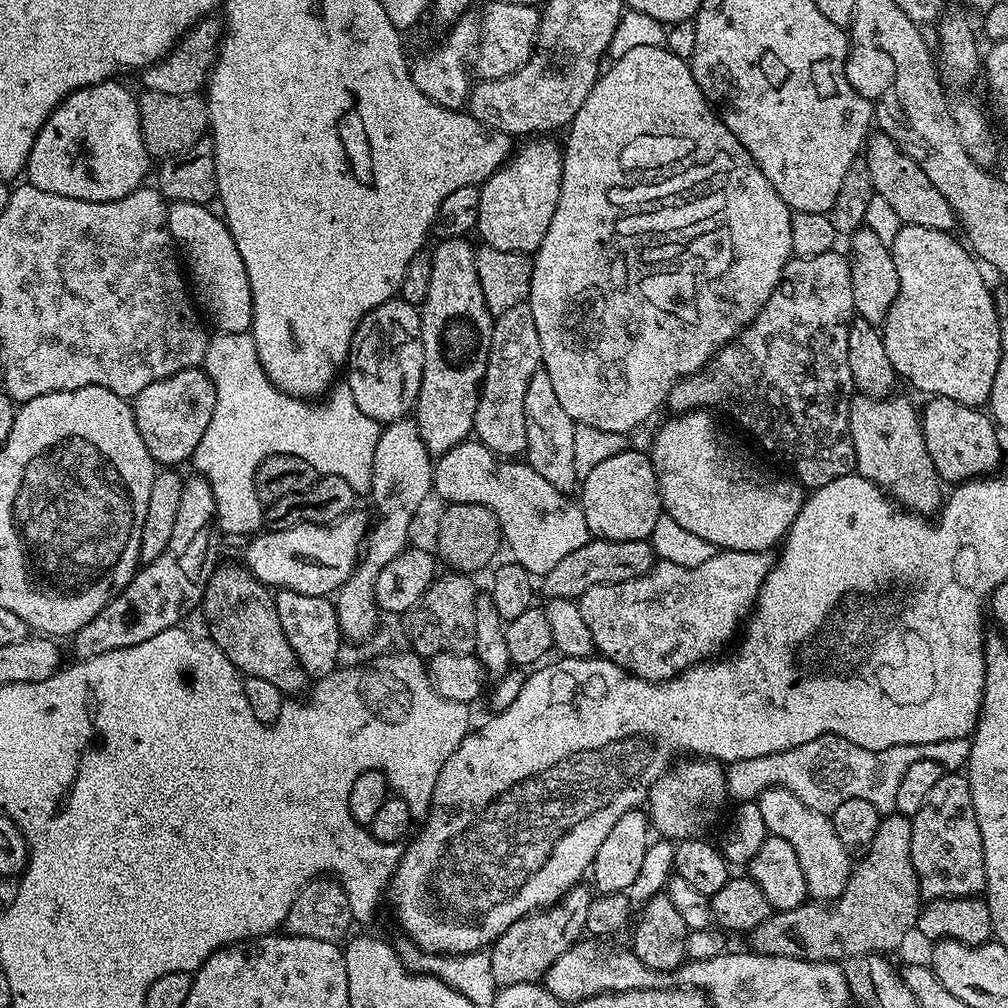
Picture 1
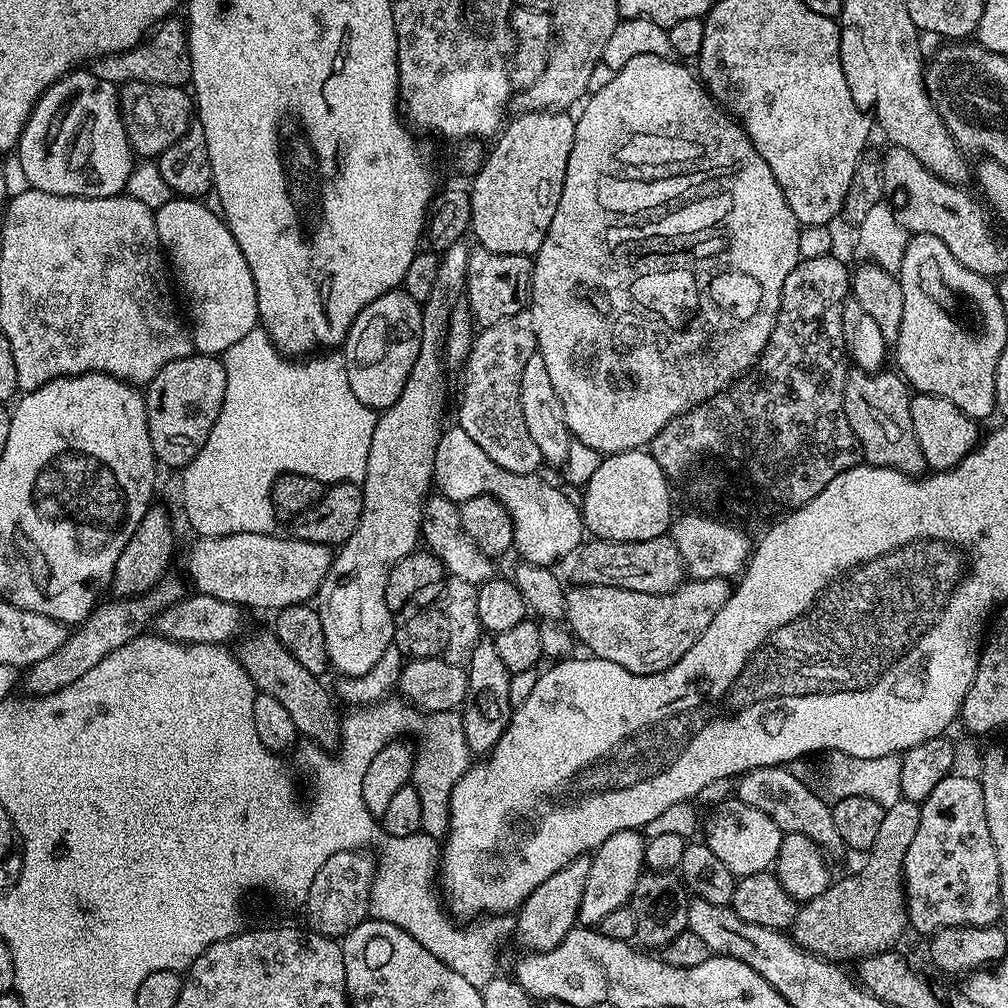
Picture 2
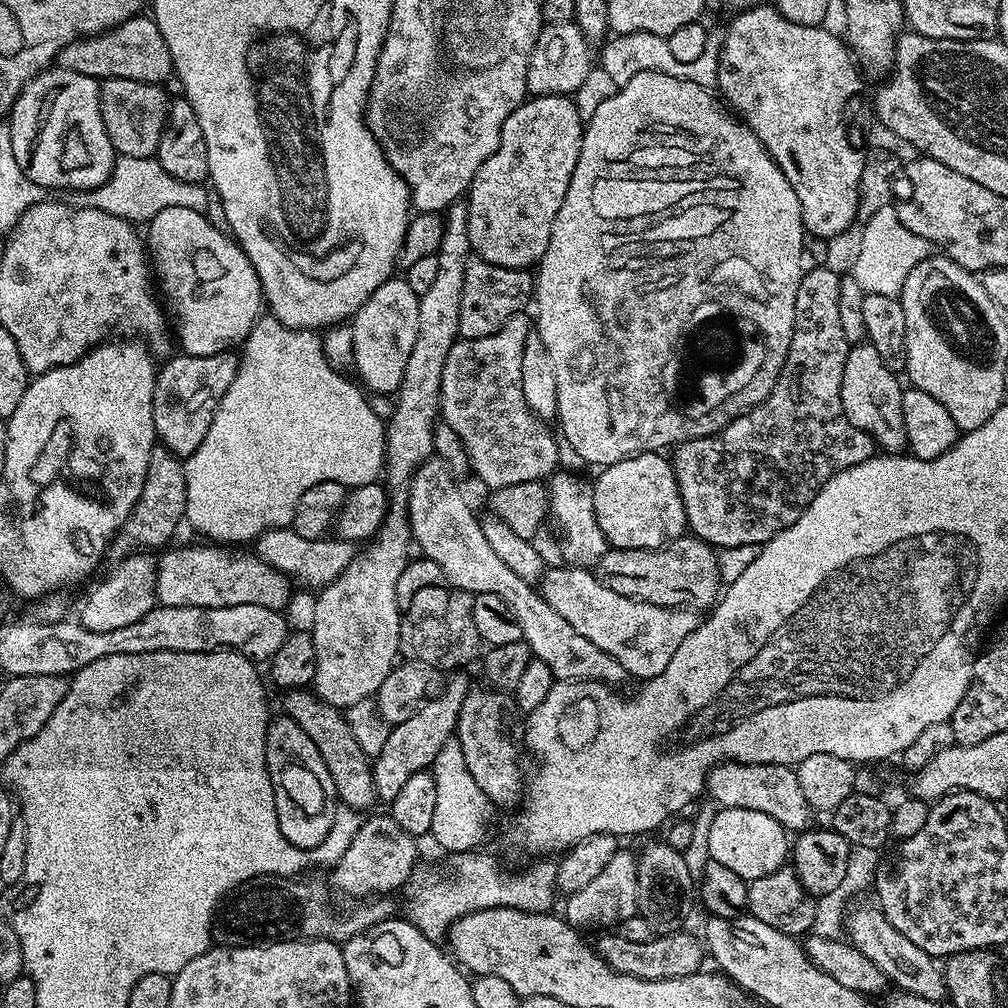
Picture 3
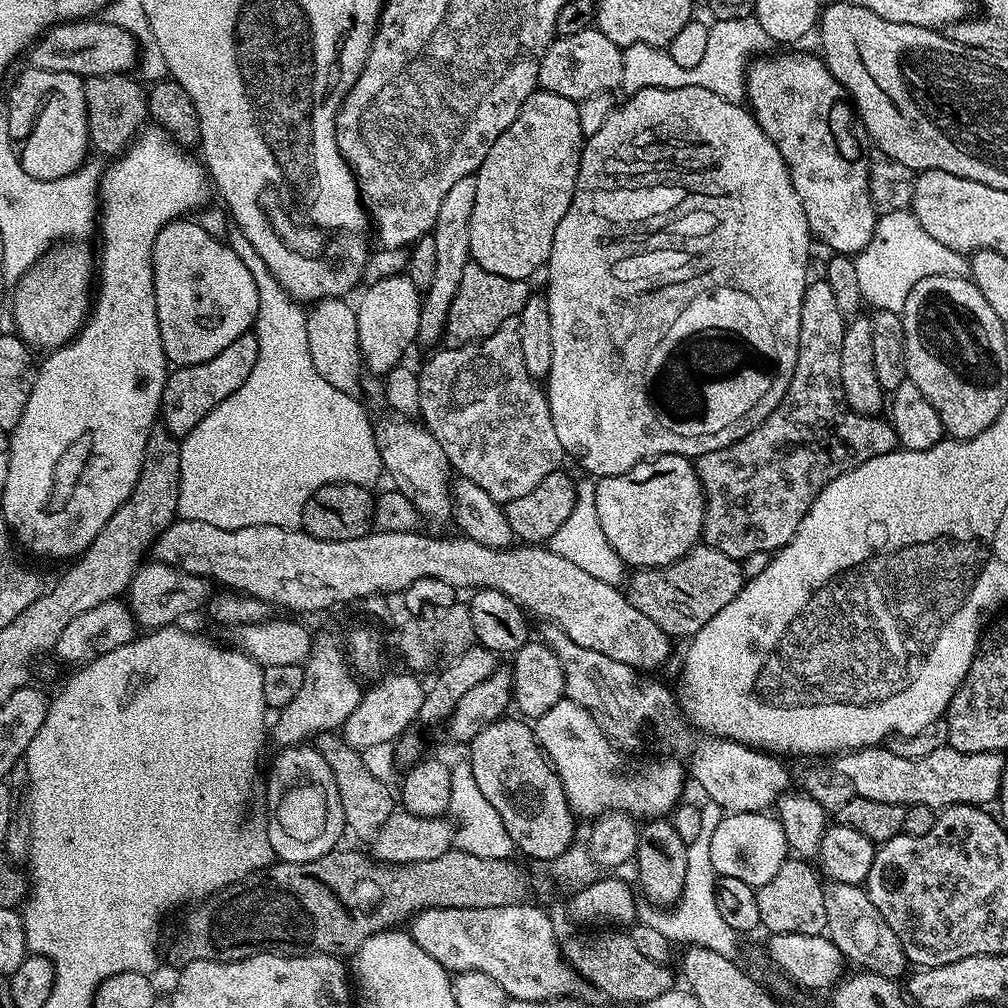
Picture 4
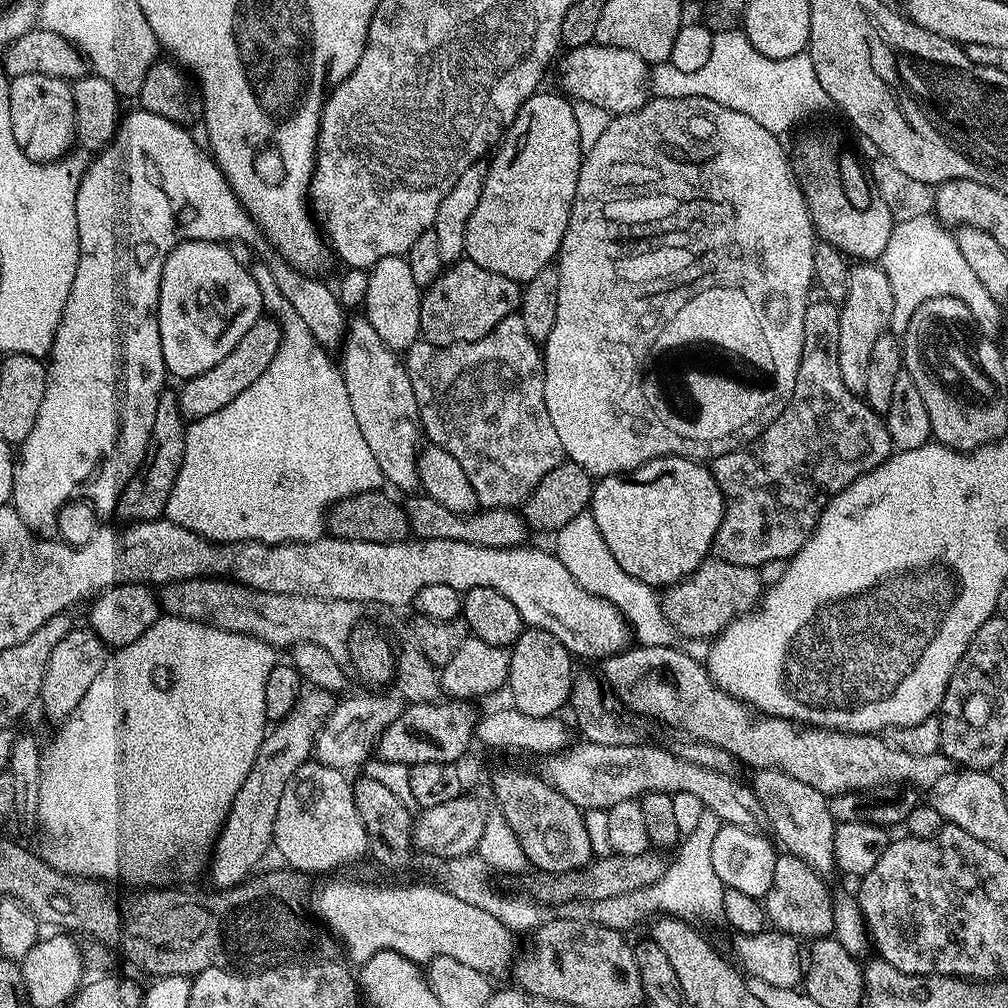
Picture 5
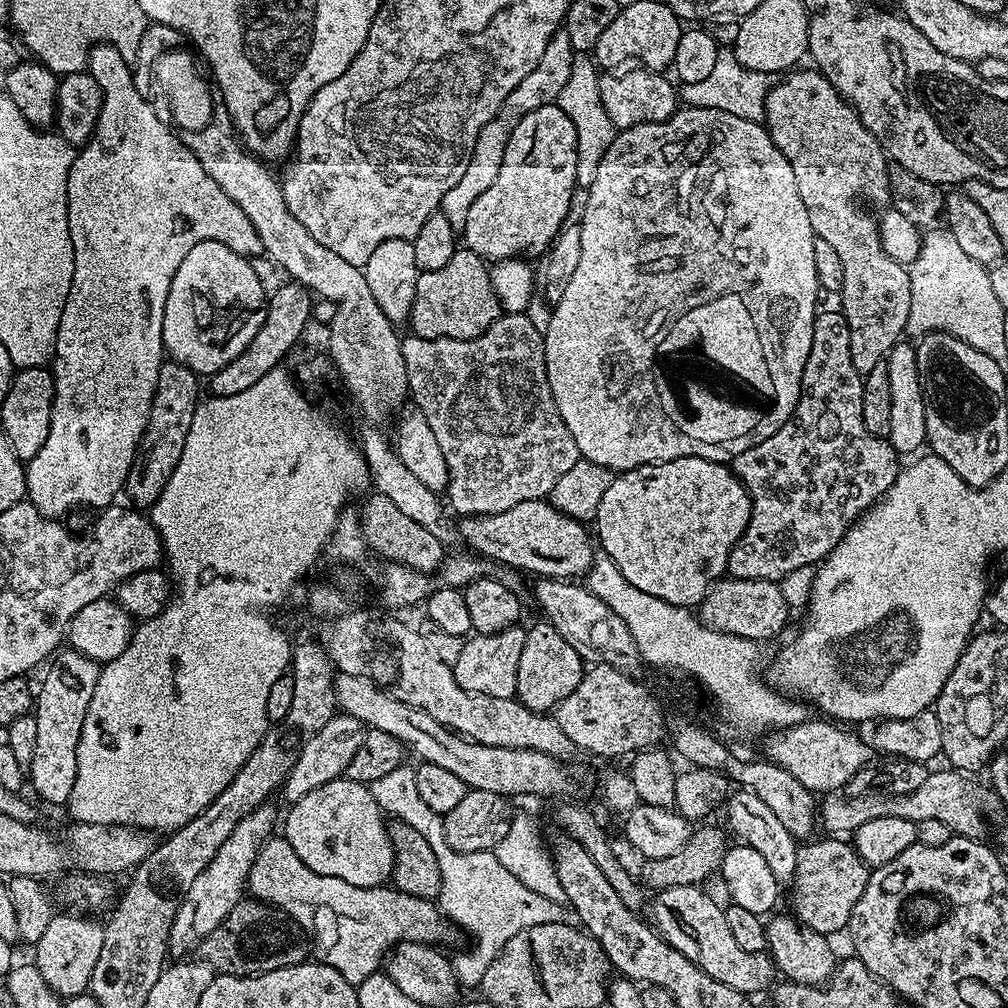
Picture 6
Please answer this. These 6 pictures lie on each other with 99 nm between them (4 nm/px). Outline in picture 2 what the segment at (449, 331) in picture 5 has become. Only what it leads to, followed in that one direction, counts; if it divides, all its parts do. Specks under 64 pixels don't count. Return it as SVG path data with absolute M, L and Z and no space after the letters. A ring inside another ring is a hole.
M479 246L469 247L462 296L468 313L481 329L494 326L494 322L502 322L502 318L510 318L510 314L518 314L529 307L532 294L532 262L531 256L494 254L494 250Z

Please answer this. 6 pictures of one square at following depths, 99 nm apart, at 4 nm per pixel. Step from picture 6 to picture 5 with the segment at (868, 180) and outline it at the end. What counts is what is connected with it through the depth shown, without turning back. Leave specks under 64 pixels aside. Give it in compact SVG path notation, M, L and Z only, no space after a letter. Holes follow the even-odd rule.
M856 262L848 269L848 290L846 298L839 305L840 321L838 322L838 370L842 370L842 382L846 382L846 390L863 394L866 390L866 369L870 362L870 354L874 342L889 331L891 314L894 312L894 291L890 288L890 279L883 269L872 262Z

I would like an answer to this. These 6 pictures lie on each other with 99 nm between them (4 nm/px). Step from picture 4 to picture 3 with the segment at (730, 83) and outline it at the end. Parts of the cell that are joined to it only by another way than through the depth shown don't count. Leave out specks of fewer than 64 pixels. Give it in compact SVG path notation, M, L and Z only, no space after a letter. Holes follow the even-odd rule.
M715 30L709 31L708 45L702 54L700 62L677 62L670 54L670 46L667 39L658 34L635 32L634 34L622 34L621 36L613 35L604 46L605 48L601 52L599 49L598 64L599 67L606 70L606 74L610 74L610 79L615 82L617 88L626 86L626 82L630 82L630 78L634 78L634 74L642 74L643 72L670 74L683 80L696 80L698 76L699 83L705 86L712 86L716 84L722 36L719 31L717 33ZM696 71L700 71L700 76L696 74Z

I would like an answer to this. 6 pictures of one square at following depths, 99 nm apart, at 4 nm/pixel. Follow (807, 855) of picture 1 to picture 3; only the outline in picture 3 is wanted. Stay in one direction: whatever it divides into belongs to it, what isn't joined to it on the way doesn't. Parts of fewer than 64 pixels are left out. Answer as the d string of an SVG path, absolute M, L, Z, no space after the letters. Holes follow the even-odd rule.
M725 761L709 772L706 792L720 808L758 810L774 818L790 832L805 831L813 823L813 809L800 788L795 769L789 765Z

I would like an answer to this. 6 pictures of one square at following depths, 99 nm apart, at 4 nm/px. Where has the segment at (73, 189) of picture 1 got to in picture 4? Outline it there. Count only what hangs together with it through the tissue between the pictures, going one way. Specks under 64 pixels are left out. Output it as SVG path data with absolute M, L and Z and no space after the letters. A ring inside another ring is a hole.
M25 69L6 97L8 133L18 162L30 178L53 180L74 174L90 155L84 80L69 72Z

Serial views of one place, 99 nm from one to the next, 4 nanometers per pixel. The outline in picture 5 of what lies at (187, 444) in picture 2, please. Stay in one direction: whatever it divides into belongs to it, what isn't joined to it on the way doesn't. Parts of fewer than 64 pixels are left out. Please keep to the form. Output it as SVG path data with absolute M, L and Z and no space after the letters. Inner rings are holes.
M260 315L254 326L242 334L242 342L238 342L238 346L234 346L234 350L230 350L222 362L210 366L210 370L202 370L202 374L191 376L179 385L180 413L184 415L185 421L204 420L206 414L220 412L222 406L230 406L230 402L234 402L242 390L252 388L254 382L258 382L262 374L267 373L266 366L274 362L274 354L278 354L278 346L282 342L282 327L279 323L281 321L271 315Z

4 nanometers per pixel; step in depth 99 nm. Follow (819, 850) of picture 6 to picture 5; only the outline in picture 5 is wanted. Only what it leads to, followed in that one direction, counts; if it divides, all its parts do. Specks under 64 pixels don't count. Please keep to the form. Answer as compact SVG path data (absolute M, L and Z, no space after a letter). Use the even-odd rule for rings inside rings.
M789 854L777 855L773 882L762 899L767 923L777 932L785 932L808 942L831 937L835 930L836 900L827 882L823 875L815 872L801 858Z

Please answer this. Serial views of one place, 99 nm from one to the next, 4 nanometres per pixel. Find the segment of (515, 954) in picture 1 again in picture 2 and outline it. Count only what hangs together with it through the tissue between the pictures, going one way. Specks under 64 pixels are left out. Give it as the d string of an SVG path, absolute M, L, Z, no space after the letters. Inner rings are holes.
M585 854L574 858L569 864L562 866L562 870L550 874L550 878L546 878L546 882L538 886L538 890L534 890L526 897L518 909L515 930L515 935L520 936L521 942L526 946L525 949L533 952L550 950L558 946L562 938L566 938L569 930L577 927L579 906L585 893L586 882L590 879L591 866L591 855Z

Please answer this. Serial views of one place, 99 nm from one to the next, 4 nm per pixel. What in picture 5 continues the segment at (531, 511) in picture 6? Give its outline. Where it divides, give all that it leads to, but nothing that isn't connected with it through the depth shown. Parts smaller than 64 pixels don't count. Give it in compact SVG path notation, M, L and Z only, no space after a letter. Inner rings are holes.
M412 494L405 500L408 501L403 501L402 510L408 519L411 535L418 540L457 540L491 548L518 548L530 535L523 515L516 508L485 508L465 514L446 510L442 502L434 502L434 498L423 494Z

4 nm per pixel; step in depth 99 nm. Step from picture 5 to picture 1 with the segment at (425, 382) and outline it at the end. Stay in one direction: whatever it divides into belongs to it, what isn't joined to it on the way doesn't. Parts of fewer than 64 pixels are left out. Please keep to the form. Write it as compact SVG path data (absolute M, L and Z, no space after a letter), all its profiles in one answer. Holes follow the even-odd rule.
M525 302L495 317L488 365L474 414L474 436L501 458L519 457L527 449L524 413L526 386L530 386L530 378L541 368L538 326L534 326L531 306Z

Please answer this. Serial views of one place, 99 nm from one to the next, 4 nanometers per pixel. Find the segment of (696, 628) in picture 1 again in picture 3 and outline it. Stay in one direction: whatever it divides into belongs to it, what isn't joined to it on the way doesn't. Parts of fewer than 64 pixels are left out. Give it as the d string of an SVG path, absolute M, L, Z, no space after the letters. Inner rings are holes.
M549 567L538 584L538 591L582 638L594 642L598 650L606 650L610 658L617 660L629 677L637 676L643 682L662 674L670 666L670 658L686 642L686 638L702 620L690 608L663 608L645 600L626 598L614 594L587 567Z

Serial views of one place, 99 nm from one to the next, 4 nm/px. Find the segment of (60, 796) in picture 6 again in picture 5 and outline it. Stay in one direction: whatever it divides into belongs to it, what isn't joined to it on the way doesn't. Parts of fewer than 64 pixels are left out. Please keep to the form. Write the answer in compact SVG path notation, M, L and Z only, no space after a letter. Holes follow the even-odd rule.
M73 627L71 632L54 646L50 654L50 662L46 666L46 678L42 678L42 690L40 691L39 707L44 707L44 712L55 722L64 721L82 702L86 690L90 690L90 682L102 674L102 666L107 662L110 652L109 649L100 641L91 627Z

